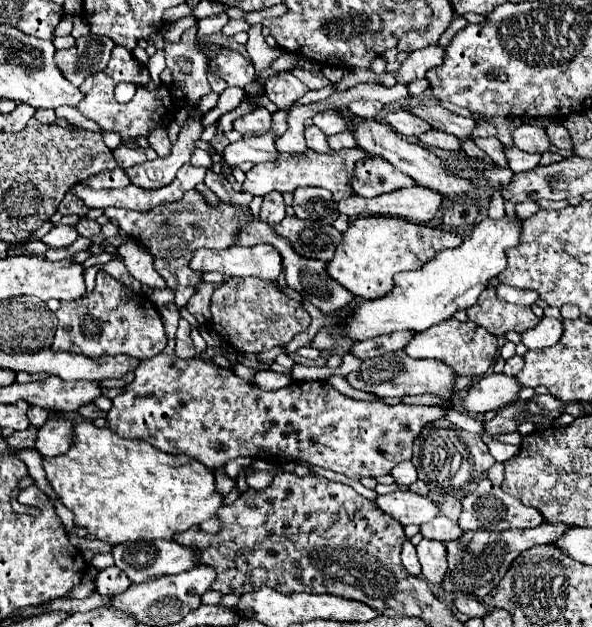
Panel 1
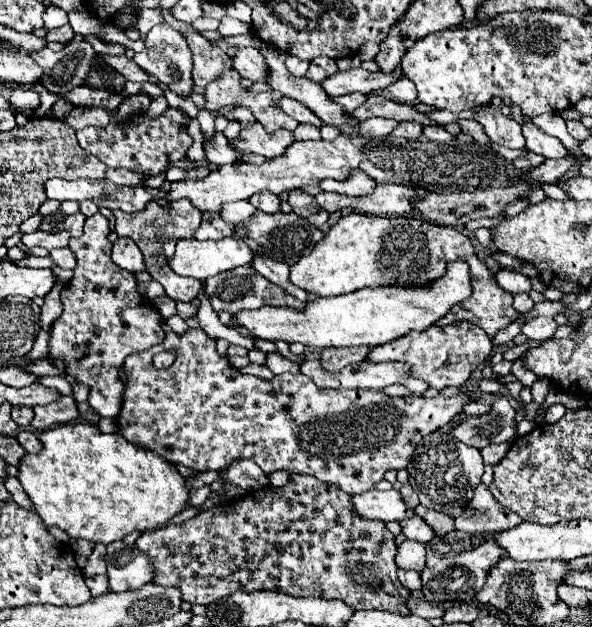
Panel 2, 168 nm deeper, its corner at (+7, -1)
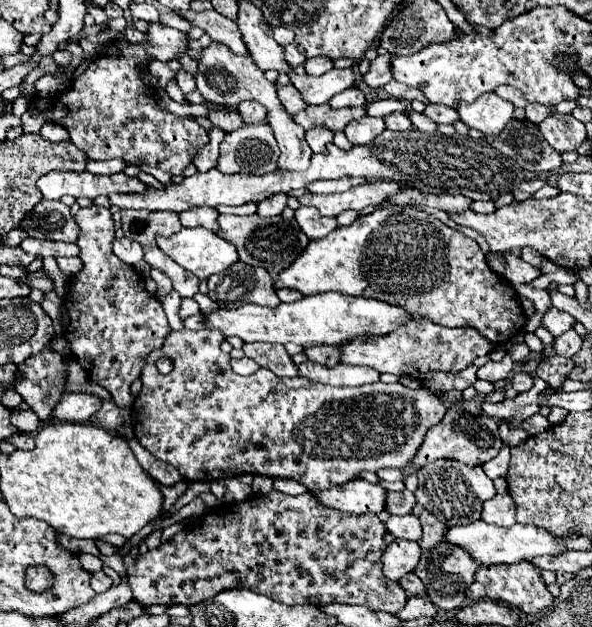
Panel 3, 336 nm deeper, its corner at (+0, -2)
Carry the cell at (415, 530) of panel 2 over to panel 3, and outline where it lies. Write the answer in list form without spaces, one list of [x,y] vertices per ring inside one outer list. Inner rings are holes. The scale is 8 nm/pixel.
[[[401,515],[401,517],[389,517],[385,521],[387,533],[391,533],[395,539],[411,539],[417,541],[421,537],[421,523],[415,515]]]

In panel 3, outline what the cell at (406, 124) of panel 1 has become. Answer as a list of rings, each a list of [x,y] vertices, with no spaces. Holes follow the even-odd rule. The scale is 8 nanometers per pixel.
[[[363,117],[359,121],[351,121],[345,127],[345,135],[353,145],[369,145],[383,131],[385,131],[385,125],[383,125],[383,119],[379,117]]]

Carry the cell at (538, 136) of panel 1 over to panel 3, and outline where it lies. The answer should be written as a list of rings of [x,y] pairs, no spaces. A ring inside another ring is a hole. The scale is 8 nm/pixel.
[[[485,93],[473,103],[457,101],[455,111],[469,129],[491,135],[505,129],[507,121],[513,117],[513,103],[503,101],[497,93]]]

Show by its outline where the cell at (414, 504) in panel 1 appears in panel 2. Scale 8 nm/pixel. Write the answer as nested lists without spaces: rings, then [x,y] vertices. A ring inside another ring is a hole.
[[[368,490],[364,494],[354,496],[354,506],[356,512],[362,516],[368,516],[372,520],[382,520],[382,522],[402,522],[414,516],[414,510],[404,504],[402,496],[398,490]]]

